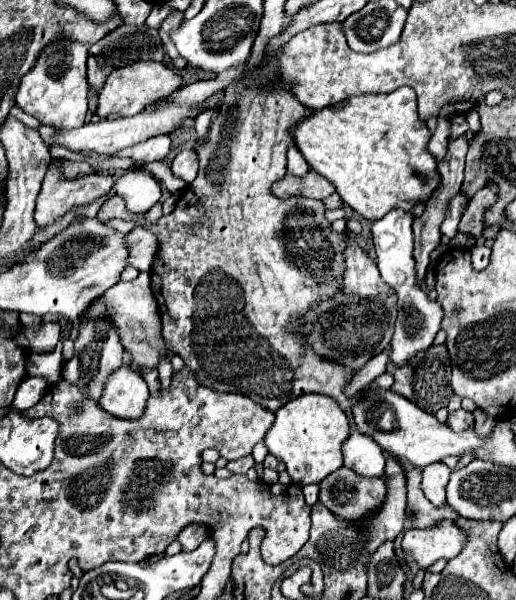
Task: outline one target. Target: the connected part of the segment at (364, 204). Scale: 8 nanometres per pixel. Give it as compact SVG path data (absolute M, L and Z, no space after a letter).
M409 86L389 94L359 94L337 106L311 110L289 134L311 170L335 184L341 200L363 218L379 220L391 208L411 212L417 200L427 202L439 186L437 160L425 150L429 130L417 116L417 100Z

